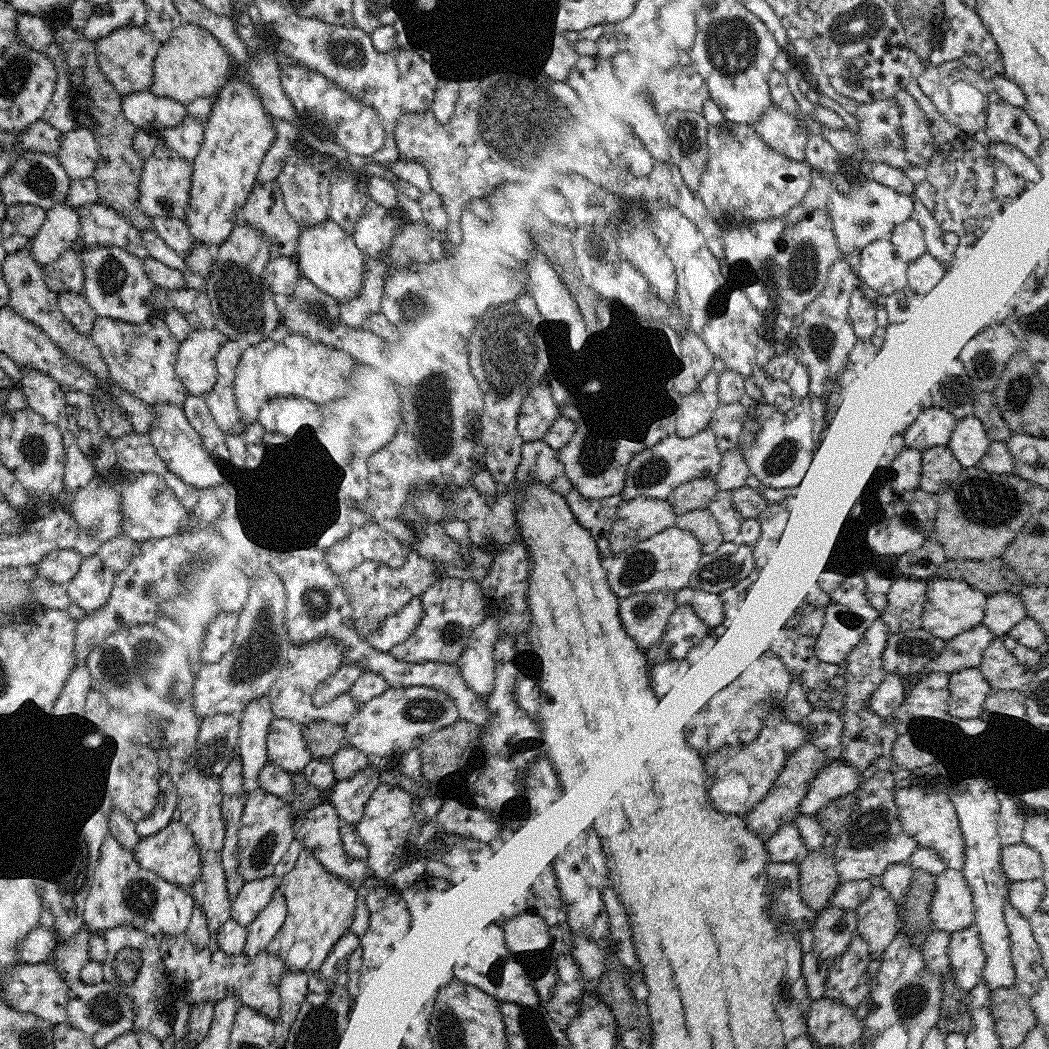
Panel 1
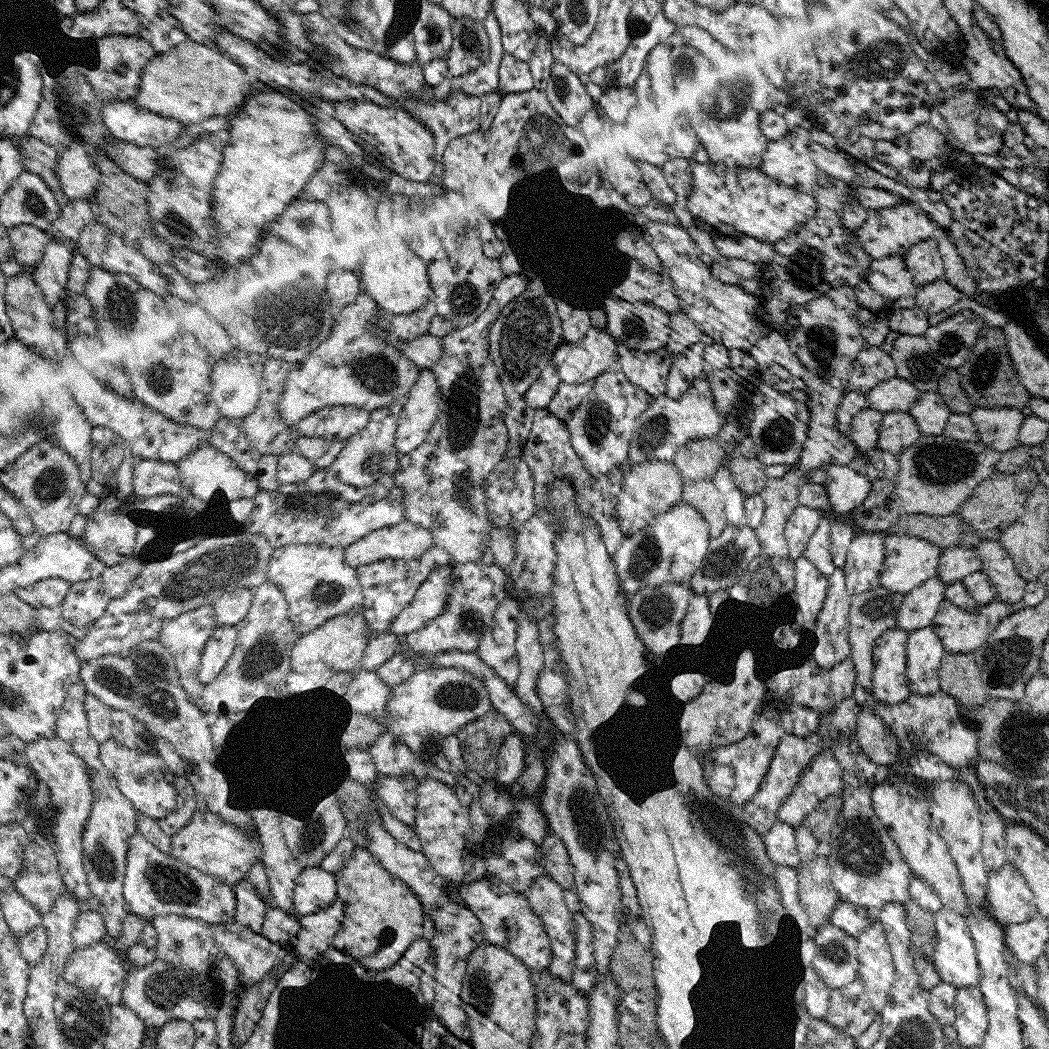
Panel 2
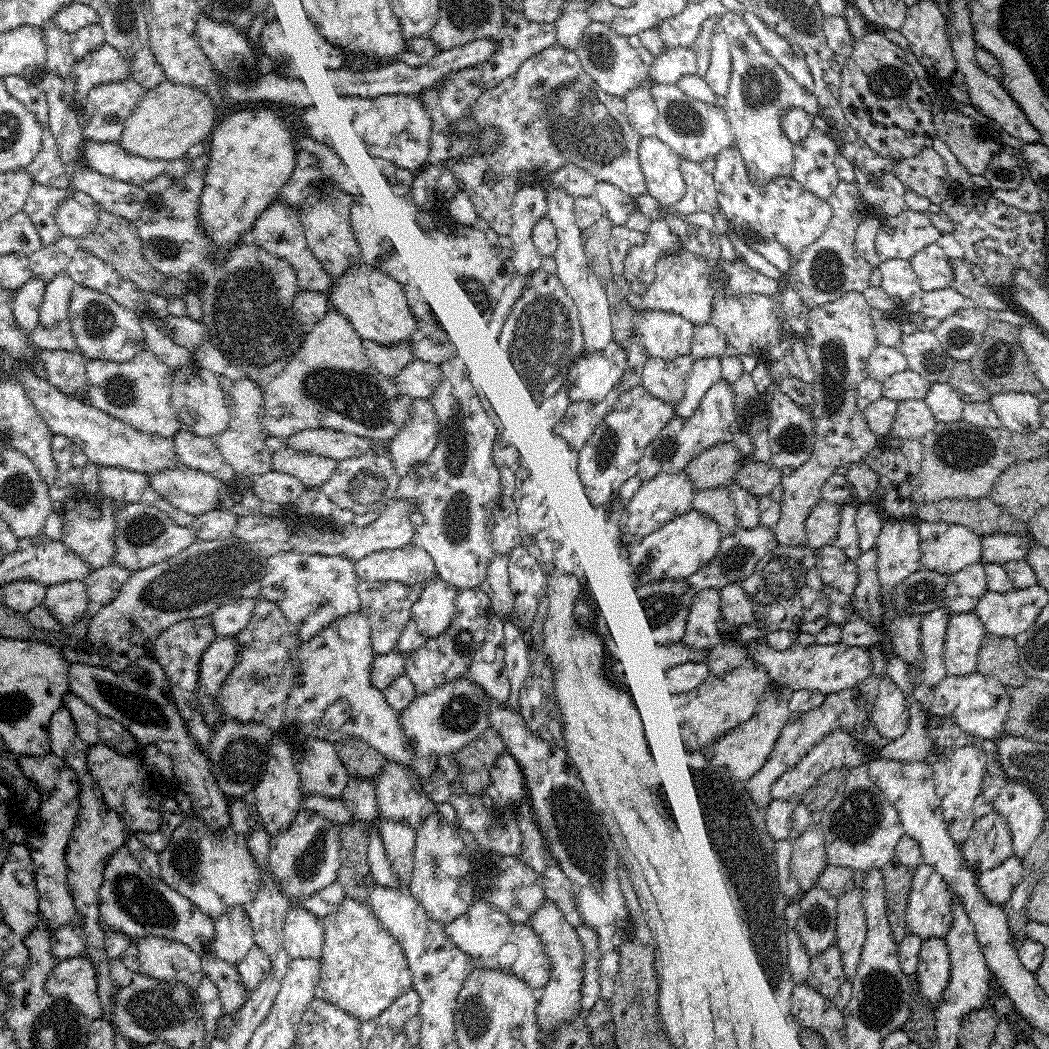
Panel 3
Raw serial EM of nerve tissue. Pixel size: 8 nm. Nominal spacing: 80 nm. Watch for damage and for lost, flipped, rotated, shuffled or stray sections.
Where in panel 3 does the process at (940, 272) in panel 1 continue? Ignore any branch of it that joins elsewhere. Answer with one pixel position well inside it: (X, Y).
(941, 304)

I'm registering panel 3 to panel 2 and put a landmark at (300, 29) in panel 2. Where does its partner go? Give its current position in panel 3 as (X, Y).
(265, 43)

